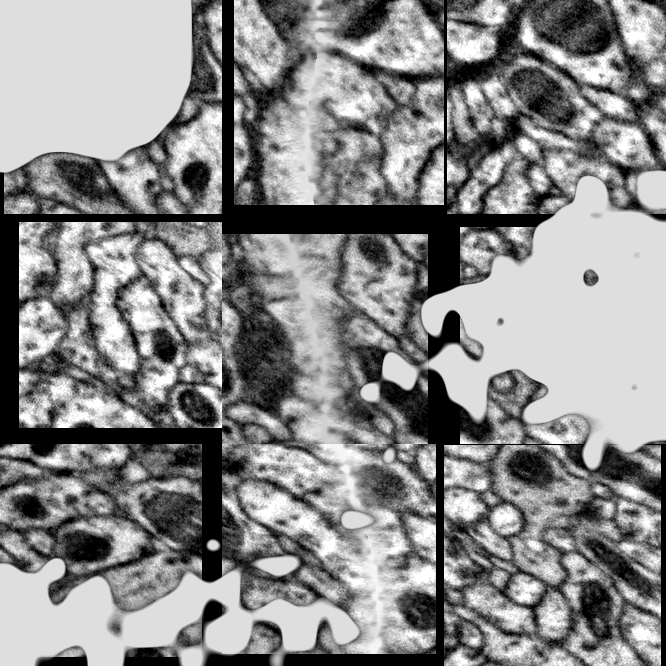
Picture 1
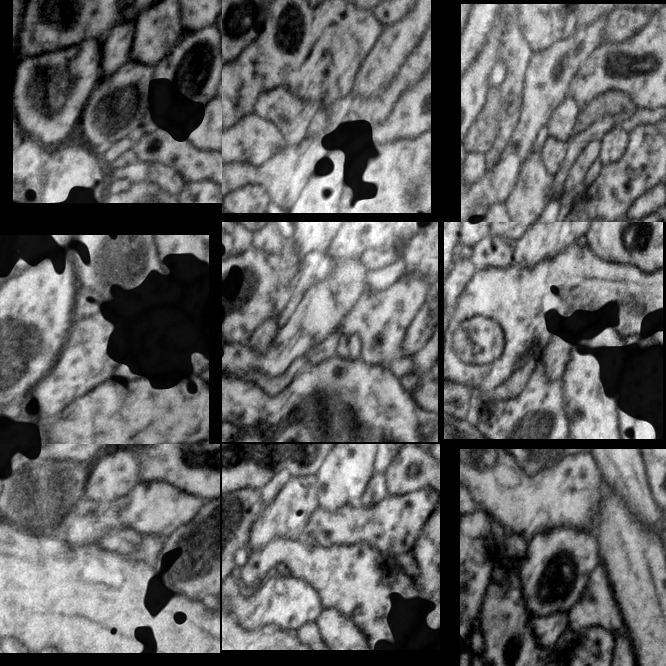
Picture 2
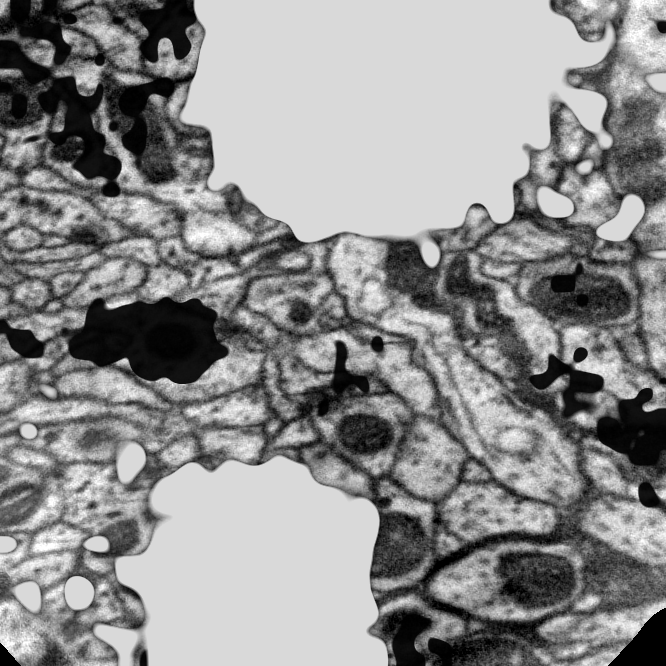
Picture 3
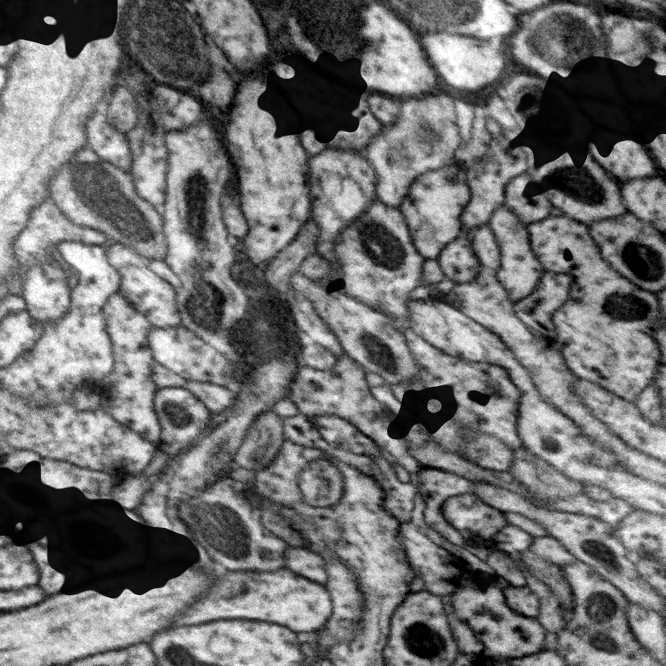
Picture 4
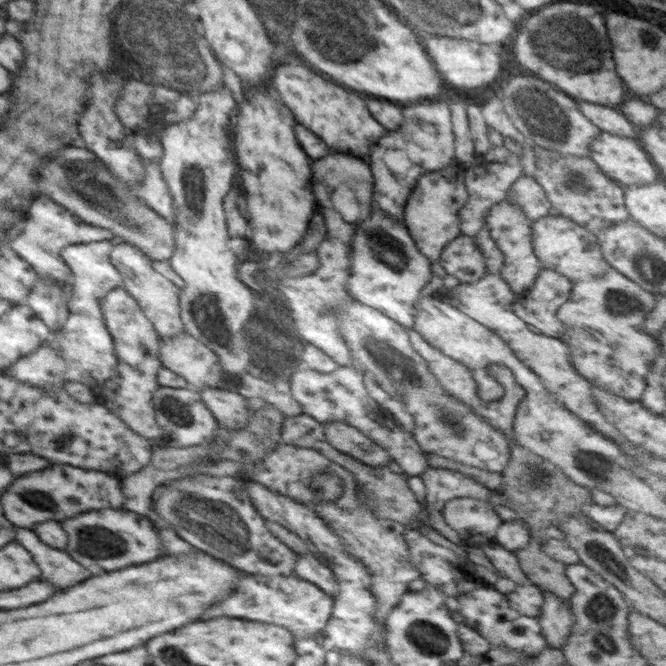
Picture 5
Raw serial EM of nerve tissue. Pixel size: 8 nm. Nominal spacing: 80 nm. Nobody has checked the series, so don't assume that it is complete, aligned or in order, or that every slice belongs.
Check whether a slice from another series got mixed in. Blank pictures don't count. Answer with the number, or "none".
none

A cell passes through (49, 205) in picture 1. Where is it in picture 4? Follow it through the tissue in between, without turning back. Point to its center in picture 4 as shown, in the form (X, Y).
(49, 225)

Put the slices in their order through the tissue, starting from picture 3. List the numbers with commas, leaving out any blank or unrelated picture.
3, 2, 4, 5, 1

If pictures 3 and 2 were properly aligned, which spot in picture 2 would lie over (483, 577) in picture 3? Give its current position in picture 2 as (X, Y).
(35, 315)

